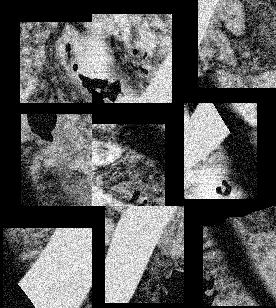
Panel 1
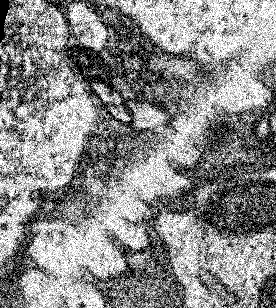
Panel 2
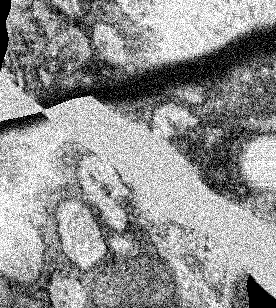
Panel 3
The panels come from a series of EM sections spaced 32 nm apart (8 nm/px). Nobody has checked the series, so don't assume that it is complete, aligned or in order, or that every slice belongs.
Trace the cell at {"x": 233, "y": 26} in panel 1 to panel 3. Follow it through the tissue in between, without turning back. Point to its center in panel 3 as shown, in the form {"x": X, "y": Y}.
{"x": 80, "y": 236}

